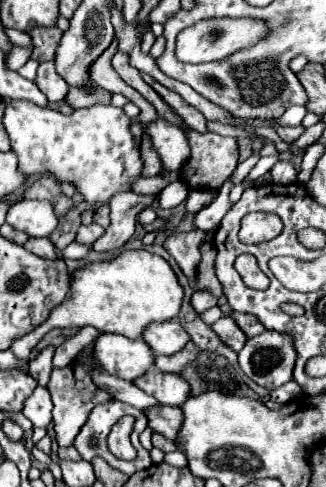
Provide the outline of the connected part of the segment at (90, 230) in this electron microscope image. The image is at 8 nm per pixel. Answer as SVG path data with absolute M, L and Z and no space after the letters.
M92 223L90 225L82 224L78 230L76 241L88 245L90 249L92 249L93 243L96 241L96 239L99 239L104 232L104 227L97 223Z

